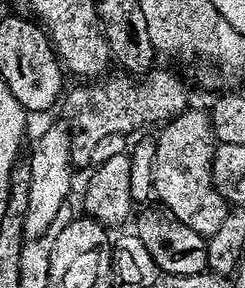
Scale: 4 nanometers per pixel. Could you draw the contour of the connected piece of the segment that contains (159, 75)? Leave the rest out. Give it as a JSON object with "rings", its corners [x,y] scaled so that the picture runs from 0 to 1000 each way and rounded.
{"rings":[[[633,233],[580,274],[486,253],[457,281],[335,288],[265,326],[265,361],[310,365],[310,448],[294,472],[294,569],[314,583],[371,576],[384,507],[449,469],[539,469],[612,434],[669,431],[771,375],[776,323],[755,288],[702,247]]]}

